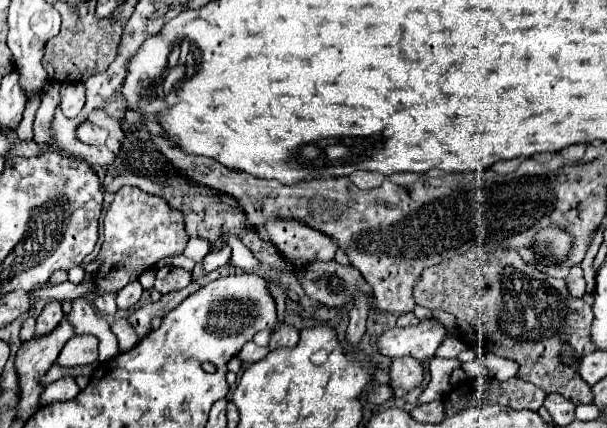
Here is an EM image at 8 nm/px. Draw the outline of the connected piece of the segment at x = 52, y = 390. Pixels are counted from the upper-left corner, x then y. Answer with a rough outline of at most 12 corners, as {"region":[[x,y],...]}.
{"region":[[63,376],[51,382],[39,396],[39,404],[73,400],[75,378]]}

